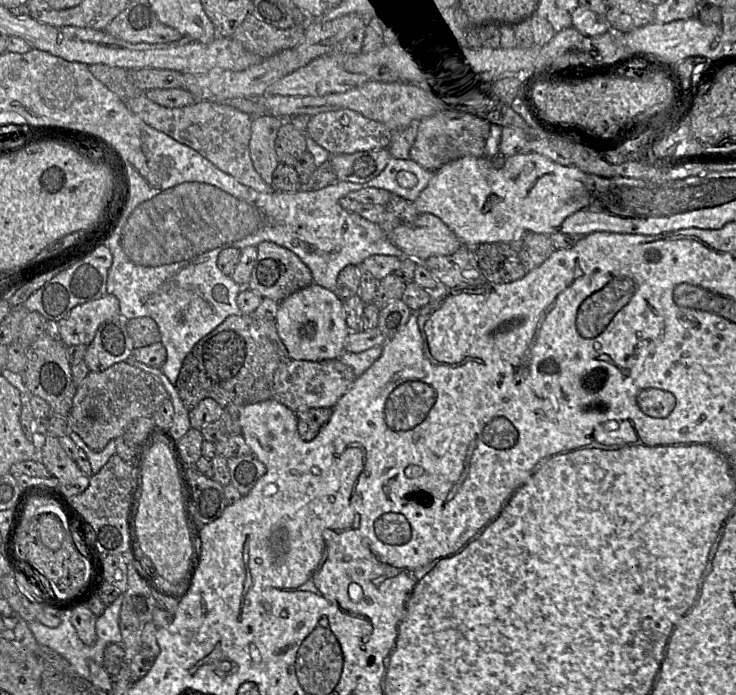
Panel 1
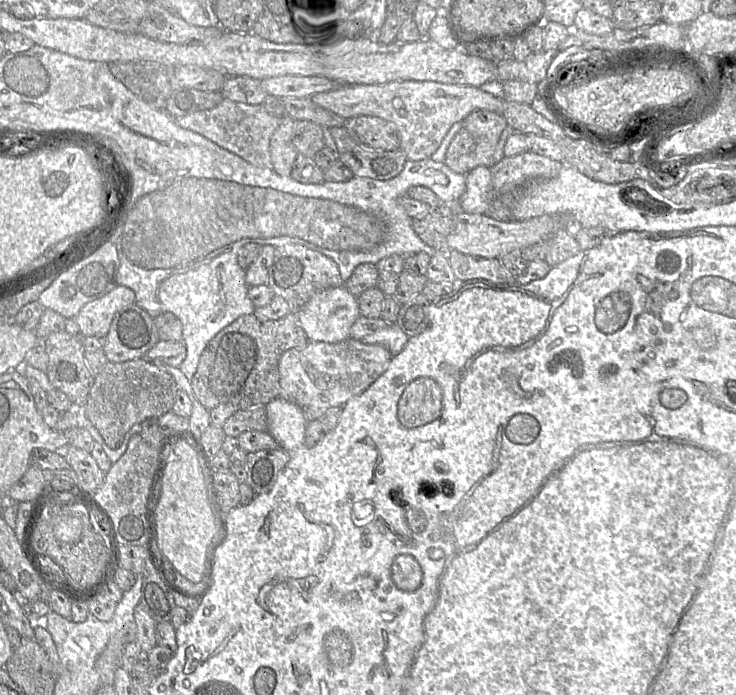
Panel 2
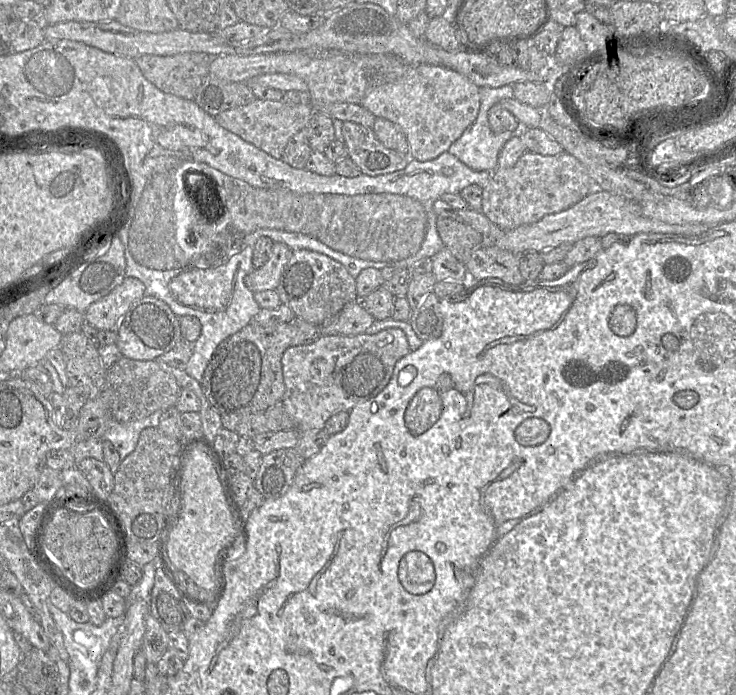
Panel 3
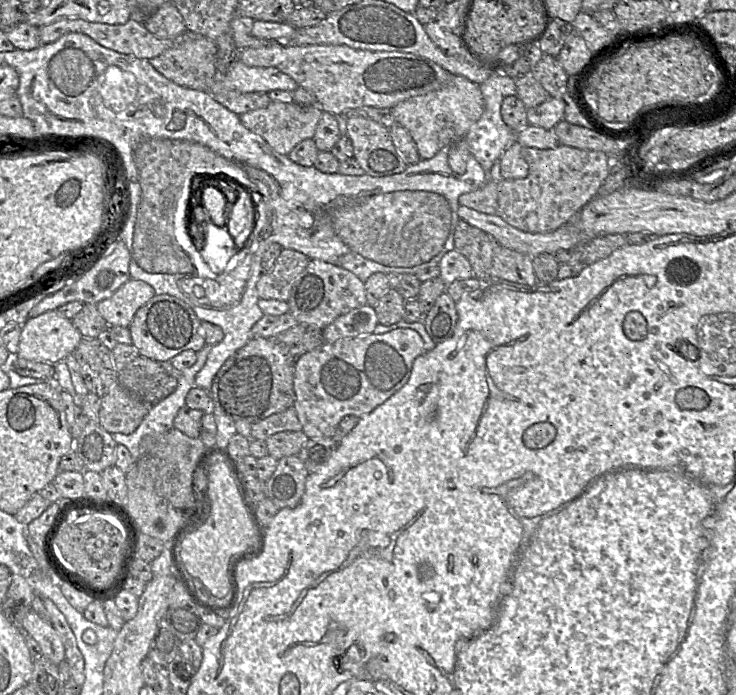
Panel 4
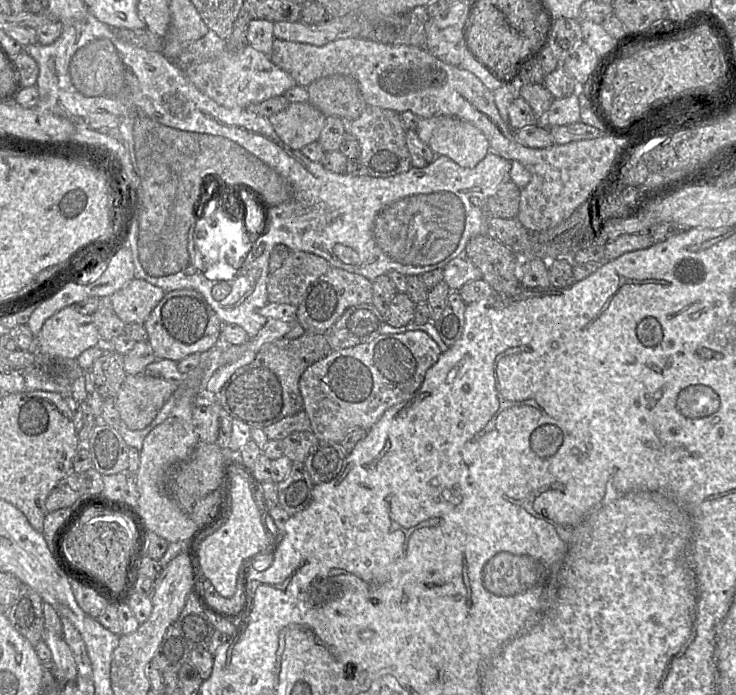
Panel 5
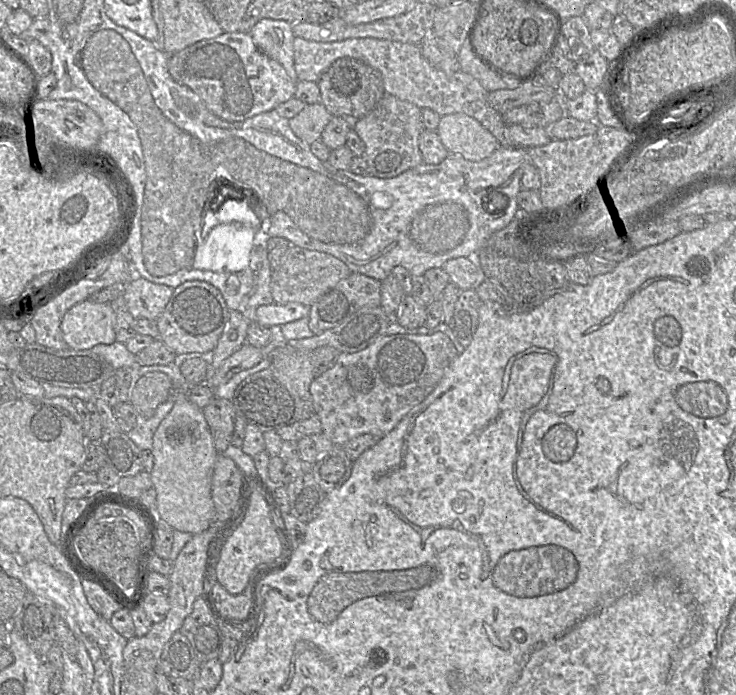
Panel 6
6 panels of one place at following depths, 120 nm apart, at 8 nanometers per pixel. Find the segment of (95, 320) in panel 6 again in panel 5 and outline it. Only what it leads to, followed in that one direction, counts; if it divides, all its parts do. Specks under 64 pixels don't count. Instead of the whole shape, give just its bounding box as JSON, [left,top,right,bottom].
[34,307,100,359]

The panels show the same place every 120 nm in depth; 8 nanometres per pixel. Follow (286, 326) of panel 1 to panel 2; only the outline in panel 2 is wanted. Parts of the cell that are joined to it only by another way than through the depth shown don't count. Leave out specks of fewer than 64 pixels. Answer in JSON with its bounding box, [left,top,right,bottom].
[295,286,360,343]

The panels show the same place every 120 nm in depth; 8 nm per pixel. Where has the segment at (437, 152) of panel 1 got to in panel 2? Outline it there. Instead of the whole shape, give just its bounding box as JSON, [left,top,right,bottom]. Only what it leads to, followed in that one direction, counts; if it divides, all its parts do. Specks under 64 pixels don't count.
[443,109,507,175]

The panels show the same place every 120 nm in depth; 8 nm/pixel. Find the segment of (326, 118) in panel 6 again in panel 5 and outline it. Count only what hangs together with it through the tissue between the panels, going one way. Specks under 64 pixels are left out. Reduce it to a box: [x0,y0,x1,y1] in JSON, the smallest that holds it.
[270,102,326,150]

